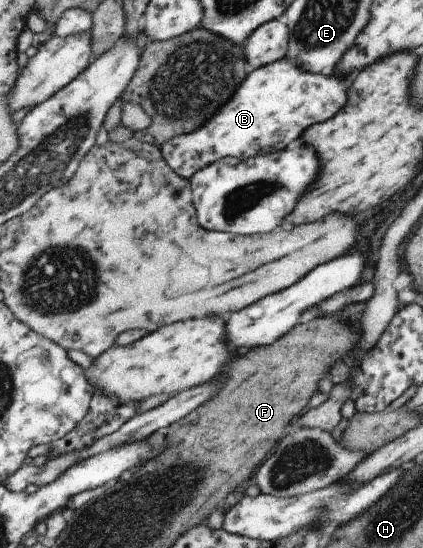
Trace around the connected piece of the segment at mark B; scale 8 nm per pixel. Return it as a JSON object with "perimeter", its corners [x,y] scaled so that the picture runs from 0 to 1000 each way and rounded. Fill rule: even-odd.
{"perimeter":[[[671,106],[650,111],[593,131],[579,148],[565,155],[551,181],[522,199],[522,206],[513,206],[513,214],[489,221],[489,228],[470,232],[466,239],[452,239],[452,243],[430,245],[404,254],[404,257],[395,257],[390,265],[381,266],[378,276],[400,303],[426,323],[452,328],[466,312],[475,312],[489,301],[522,290],[556,286],[558,290],[584,292],[593,286],[612,286],[612,283],[655,276],[655,272],[671,272],[702,257],[707,246],[716,246],[740,228],[754,228],[787,217],[797,206],[806,206],[806,199],[816,199],[816,192],[820,192],[816,181],[820,181],[820,170],[825,170],[825,159],[830,159],[835,146],[832,137],[806,141],[790,131],[773,137],[773,133],[726,130],[688,108]]]}

